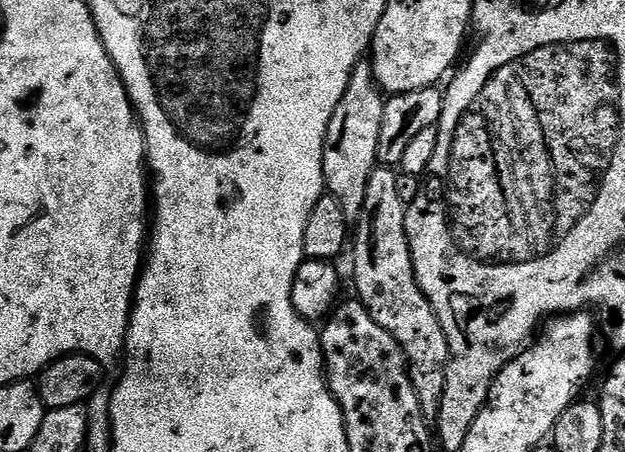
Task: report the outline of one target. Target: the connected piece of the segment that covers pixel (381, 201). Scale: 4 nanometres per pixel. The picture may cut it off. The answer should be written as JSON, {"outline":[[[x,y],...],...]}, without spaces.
{"outline":[[[378,166],[368,180],[368,192],[364,192],[364,208],[356,220],[352,230],[352,250],[354,246],[354,286],[358,289],[356,298],[364,308],[400,344],[406,357],[406,364],[412,380],[412,388],[416,388],[416,400],[420,400],[420,408],[428,420],[437,419],[440,404],[446,391],[446,369],[450,367],[450,349],[444,328],[432,308],[432,304],[424,296],[420,284],[416,280],[416,272],[412,264],[412,252],[406,235],[406,207],[400,200],[396,189],[399,171],[389,166]]]}

